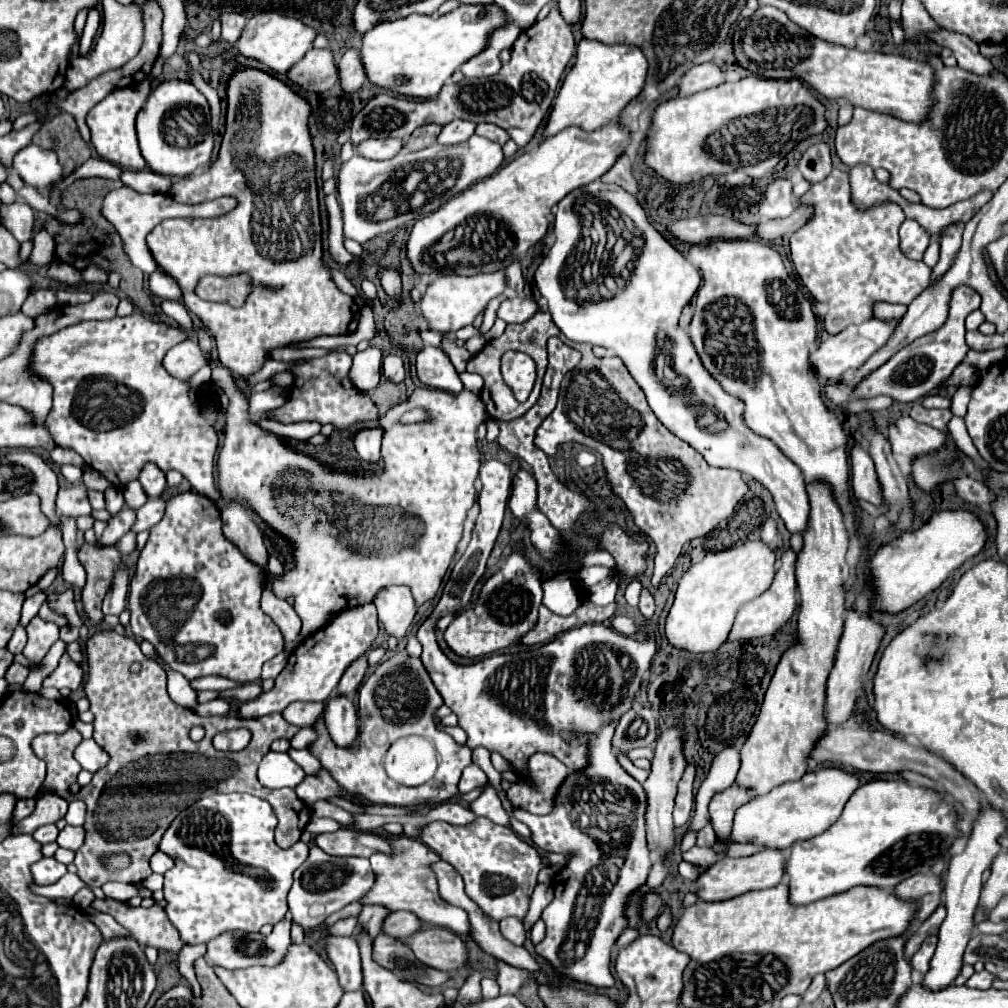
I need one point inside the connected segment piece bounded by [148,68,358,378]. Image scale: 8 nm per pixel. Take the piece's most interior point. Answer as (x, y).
(266, 160)

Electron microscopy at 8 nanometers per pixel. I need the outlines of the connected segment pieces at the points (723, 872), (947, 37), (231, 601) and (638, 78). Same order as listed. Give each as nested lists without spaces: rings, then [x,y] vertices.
[[[772,848],[758,852],[754,856],[748,856],[748,858],[724,856],[720,862],[710,866],[702,876],[698,876],[694,890],[702,900],[720,902],[720,900],[728,900],[750,890],[762,890],[762,888],[780,884],[784,880],[784,868],[786,868],[786,852],[774,852]]]
[[[950,30],[930,32],[928,36],[930,36],[932,40],[936,40],[940,46],[954,50],[954,56],[956,56],[956,60],[958,60],[958,66],[960,66],[962,70],[976,72],[976,74],[980,74],[980,76],[998,72],[998,68],[996,68],[988,58],[984,58],[984,56],[978,52],[978,44],[976,44],[974,40],[970,40],[968,36],[958,34],[958,32],[950,32]]]
[[[198,492],[176,494],[168,500],[164,518],[150,530],[150,538],[140,552],[134,578],[130,580],[128,610],[132,612],[132,634],[136,638],[146,638],[160,658],[186,680],[224,676],[244,684],[258,682],[262,664],[284,650],[280,628],[260,610],[260,582],[262,570],[242,556],[242,552],[222,534],[218,506]]]
[[[584,38],[578,44],[576,62],[558,90],[544,134],[554,136],[556,132],[568,126],[580,126],[592,132],[612,122],[622,112],[622,108],[626,108],[626,104],[642,92],[646,72],[648,64],[638,46],[602,44],[598,40]]]

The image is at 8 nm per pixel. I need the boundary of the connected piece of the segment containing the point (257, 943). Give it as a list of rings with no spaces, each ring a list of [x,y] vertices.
[[[284,918],[280,920],[270,936],[262,934],[248,934],[248,932],[226,932],[208,942],[206,960],[224,968],[248,968],[248,966],[274,966],[282,956],[286,956],[286,948],[292,946],[290,938],[290,922]]]

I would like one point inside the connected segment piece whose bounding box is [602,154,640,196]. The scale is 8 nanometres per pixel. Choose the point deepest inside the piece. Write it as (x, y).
(621, 173)

